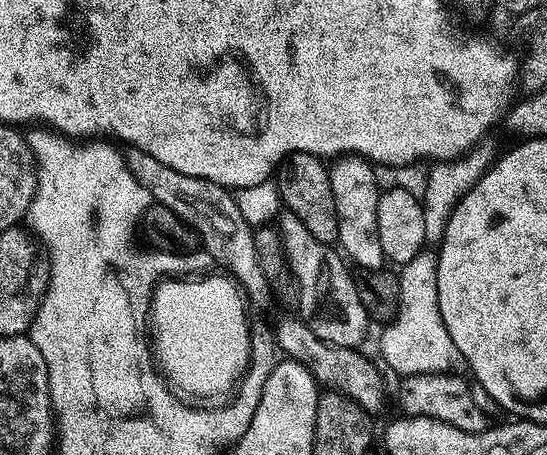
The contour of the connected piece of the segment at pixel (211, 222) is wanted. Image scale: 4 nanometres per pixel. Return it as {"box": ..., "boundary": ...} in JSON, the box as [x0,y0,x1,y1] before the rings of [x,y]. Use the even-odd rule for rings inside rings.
{"box":[124,147,272,307],"boundary":[[[130,147],[125,152],[124,158],[130,172],[139,179],[151,200],[172,209],[172,213],[180,217],[180,221],[196,236],[201,250],[213,257],[215,264],[223,272],[233,276],[245,298],[253,306],[255,303],[258,307],[266,307],[272,303],[270,286],[260,269],[260,261],[256,261],[254,227],[244,219],[233,194],[227,188],[200,177],[188,177],[188,173],[180,173],[169,165],[164,165],[164,161],[156,161],[156,157],[135,147]]]}

